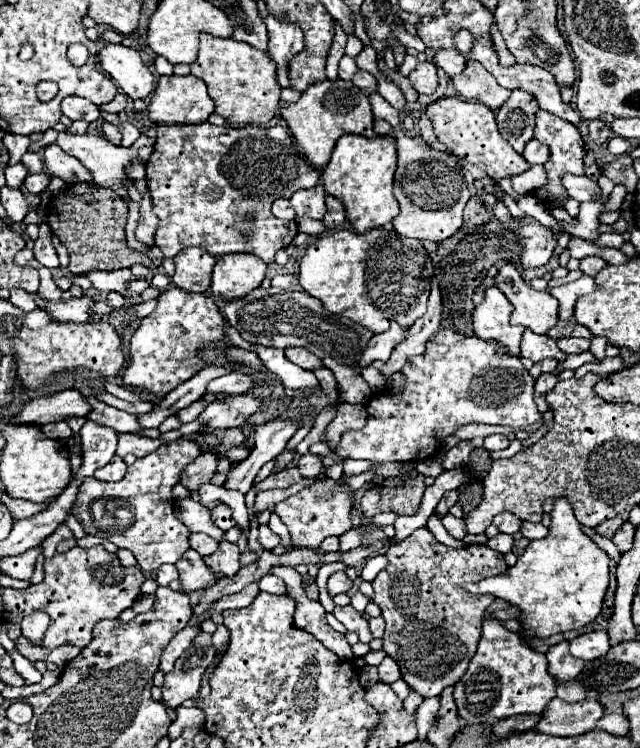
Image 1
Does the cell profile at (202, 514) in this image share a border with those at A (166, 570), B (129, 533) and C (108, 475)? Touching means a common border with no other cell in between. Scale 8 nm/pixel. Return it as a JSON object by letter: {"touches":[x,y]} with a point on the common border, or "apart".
{"A":"apart","B":{"touches":[179,519]},"C":"apart"}

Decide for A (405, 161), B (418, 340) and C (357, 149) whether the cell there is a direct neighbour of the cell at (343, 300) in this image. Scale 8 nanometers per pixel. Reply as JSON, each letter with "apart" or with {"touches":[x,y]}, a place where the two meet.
{"A":{"touches":[407,236]},"B":{"touches":[426,304]},"C":{"touches":[368,229]}}

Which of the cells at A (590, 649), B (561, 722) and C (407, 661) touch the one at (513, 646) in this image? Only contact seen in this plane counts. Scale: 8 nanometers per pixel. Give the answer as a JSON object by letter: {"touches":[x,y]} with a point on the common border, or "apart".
{"A":"apart","B":{"touches":[547,704]},"C":{"touches":[473,654]}}

